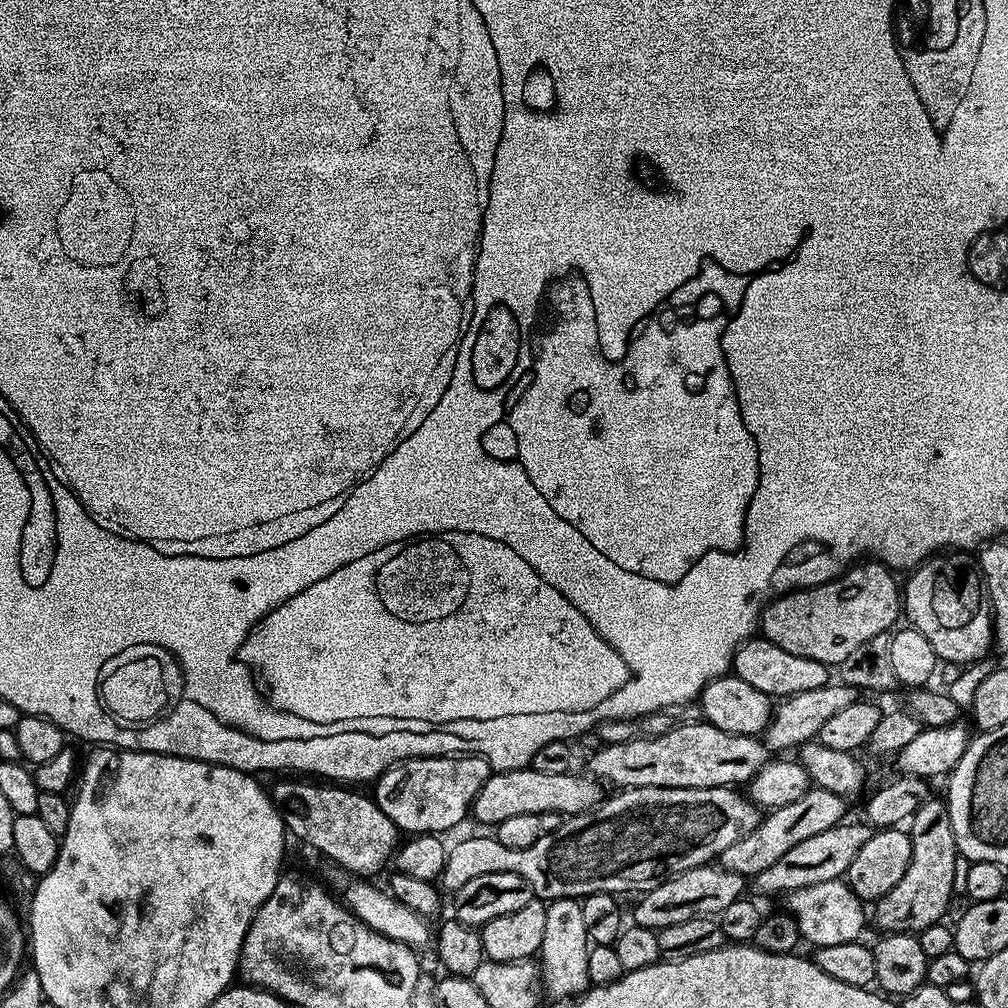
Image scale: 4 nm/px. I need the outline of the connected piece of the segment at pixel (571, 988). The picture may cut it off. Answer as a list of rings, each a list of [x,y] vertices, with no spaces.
[[[576,898],[553,900],[548,904],[546,930],[542,933],[542,946],[538,953],[538,967],[540,969],[543,991],[547,993],[547,995],[549,992],[556,1000],[566,999],[565,1001],[567,1001],[569,998],[583,993],[590,984],[588,971],[586,970],[590,941],[586,934],[586,922],[582,922],[582,910],[580,909],[580,905],[581,901]]]

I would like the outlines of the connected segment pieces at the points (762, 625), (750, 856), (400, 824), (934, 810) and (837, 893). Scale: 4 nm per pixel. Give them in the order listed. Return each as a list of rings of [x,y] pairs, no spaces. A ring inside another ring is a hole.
[[[875,558],[863,562],[851,565],[835,580],[776,597],[760,617],[758,628],[762,636],[792,654],[839,666],[868,639],[887,633],[902,616],[901,589],[898,584],[896,588],[893,569],[887,564]]]
[[[809,787],[808,792],[802,794],[802,798],[790,802],[787,806],[771,809],[761,819],[760,824],[754,826],[754,830],[738,838],[734,846],[726,846],[726,850],[722,850],[718,857],[719,867],[745,878],[757,876],[759,872],[778,862],[778,858],[782,858],[786,850],[798,846],[798,842],[811,838],[814,834],[822,834],[822,830],[830,830],[835,824],[841,823],[845,819],[844,804],[845,797],[831,793],[830,790]]]
[[[413,756],[411,760],[401,760],[383,772],[375,781],[374,799],[376,804],[394,822],[396,827],[404,834],[444,834],[447,828],[456,828],[470,816],[472,802],[478,790],[488,781],[485,772],[472,772],[472,782],[436,782],[440,780],[440,772],[432,772],[434,766],[446,766],[446,756]]]
[[[929,798],[910,817],[912,837],[912,857],[902,882],[894,886],[881,900],[875,901],[876,924],[885,933],[903,932],[919,934],[926,926],[941,923],[944,911],[952,900],[952,883],[957,883],[956,839],[950,826],[948,805],[943,799]]]
[[[843,879],[818,882],[787,893],[787,911],[796,920],[801,937],[812,946],[840,946],[842,942],[860,940],[864,932],[865,905],[852,893]]]

